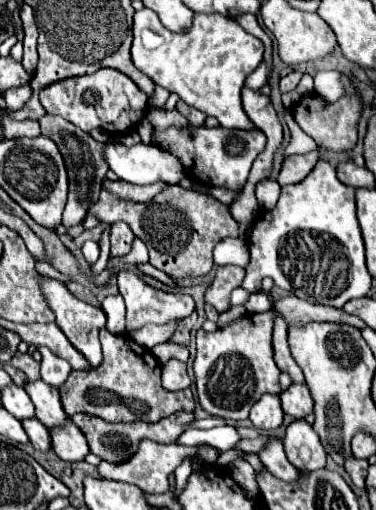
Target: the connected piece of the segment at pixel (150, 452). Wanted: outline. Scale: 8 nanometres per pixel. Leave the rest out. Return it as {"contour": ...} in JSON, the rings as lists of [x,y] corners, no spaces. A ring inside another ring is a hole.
{"contour":[[[141,440],[137,452],[119,464],[111,464],[111,462],[101,462],[99,464],[99,472],[103,478],[113,478],[119,482],[127,482],[127,484],[135,484],[137,488],[141,488],[143,492],[149,494],[163,494],[169,488],[169,476],[171,472],[181,464],[181,460],[189,454],[189,448],[179,446],[179,444],[159,444],[153,440]]]}

